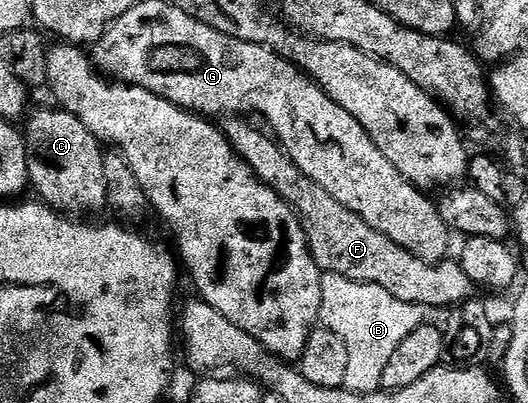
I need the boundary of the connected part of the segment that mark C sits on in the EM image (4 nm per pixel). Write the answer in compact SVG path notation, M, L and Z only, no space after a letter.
M58 106L39 108L26 117L27 179L42 203L67 214L99 212L107 208L105 151L85 122Z

